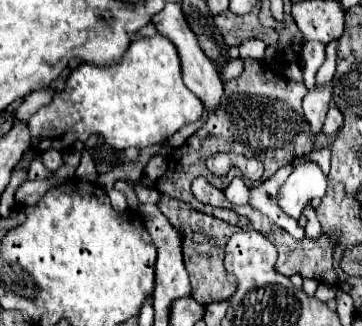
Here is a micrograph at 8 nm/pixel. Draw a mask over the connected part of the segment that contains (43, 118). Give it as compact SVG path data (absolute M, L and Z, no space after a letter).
M154 35L154 37L140 37L132 41L118 63L112 63L106 67L100 67L94 63L80 63L70 73L62 93L56 95L50 105L42 107L38 113L34 113L28 119L28 127L32 131L32 147L36 151L48 149L48 139L52 139L52 147L64 149L64 147L70 147L76 139L86 141L94 133L100 133L110 147L116 147L118 151L122 151L128 147L160 145L168 137L172 137L180 127L198 121L202 113L204 113L202 101L192 91L188 91L188 87L182 81L180 55L176 47L172 45L172 41L168 41L168 37Z

